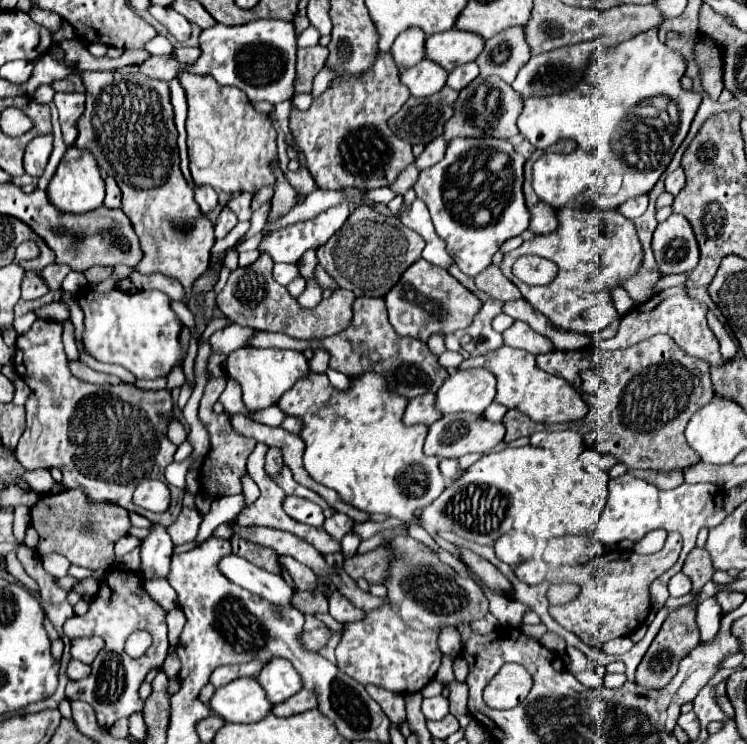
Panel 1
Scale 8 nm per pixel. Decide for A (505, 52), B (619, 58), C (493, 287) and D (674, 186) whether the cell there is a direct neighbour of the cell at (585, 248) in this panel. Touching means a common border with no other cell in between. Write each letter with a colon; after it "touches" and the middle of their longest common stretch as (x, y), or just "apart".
A: apart
B: touches (586, 210)
C: touches (510, 280)
D: apart

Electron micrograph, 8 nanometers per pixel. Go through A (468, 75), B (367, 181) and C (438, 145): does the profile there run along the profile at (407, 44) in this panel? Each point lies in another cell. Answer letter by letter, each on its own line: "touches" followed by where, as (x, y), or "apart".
A: apart
B: touches (392, 61)
C: apart

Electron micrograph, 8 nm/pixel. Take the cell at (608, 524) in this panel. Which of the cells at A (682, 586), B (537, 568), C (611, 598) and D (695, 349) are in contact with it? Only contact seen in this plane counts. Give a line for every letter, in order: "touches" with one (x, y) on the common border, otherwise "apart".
A: touches (669, 580)
B: apart
C: touches (669, 568)
D: apart

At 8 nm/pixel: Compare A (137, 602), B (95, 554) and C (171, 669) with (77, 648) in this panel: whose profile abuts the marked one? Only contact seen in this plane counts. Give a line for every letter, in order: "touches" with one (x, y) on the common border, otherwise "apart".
A: touches (91, 637)
B: apart
C: apart

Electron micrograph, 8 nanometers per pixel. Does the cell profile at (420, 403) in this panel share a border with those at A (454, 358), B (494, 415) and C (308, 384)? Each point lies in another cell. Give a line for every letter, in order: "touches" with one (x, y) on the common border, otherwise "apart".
A: apart
B: apart
C: touches (410, 425)

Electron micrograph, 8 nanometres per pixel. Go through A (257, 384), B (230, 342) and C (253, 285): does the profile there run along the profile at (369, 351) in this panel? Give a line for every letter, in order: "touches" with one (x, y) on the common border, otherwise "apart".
A: touches (275, 347)
B: touches (253, 336)
C: touches (316, 338)

